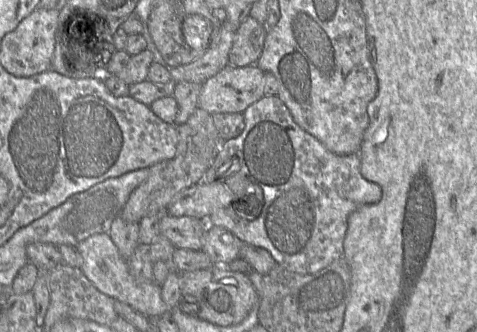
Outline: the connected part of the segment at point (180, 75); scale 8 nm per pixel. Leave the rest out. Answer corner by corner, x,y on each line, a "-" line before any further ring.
226,22
207,52
199,59
178,67
169,68
172,83
193,82
203,84
229,64
229,52
232,48
236,29

